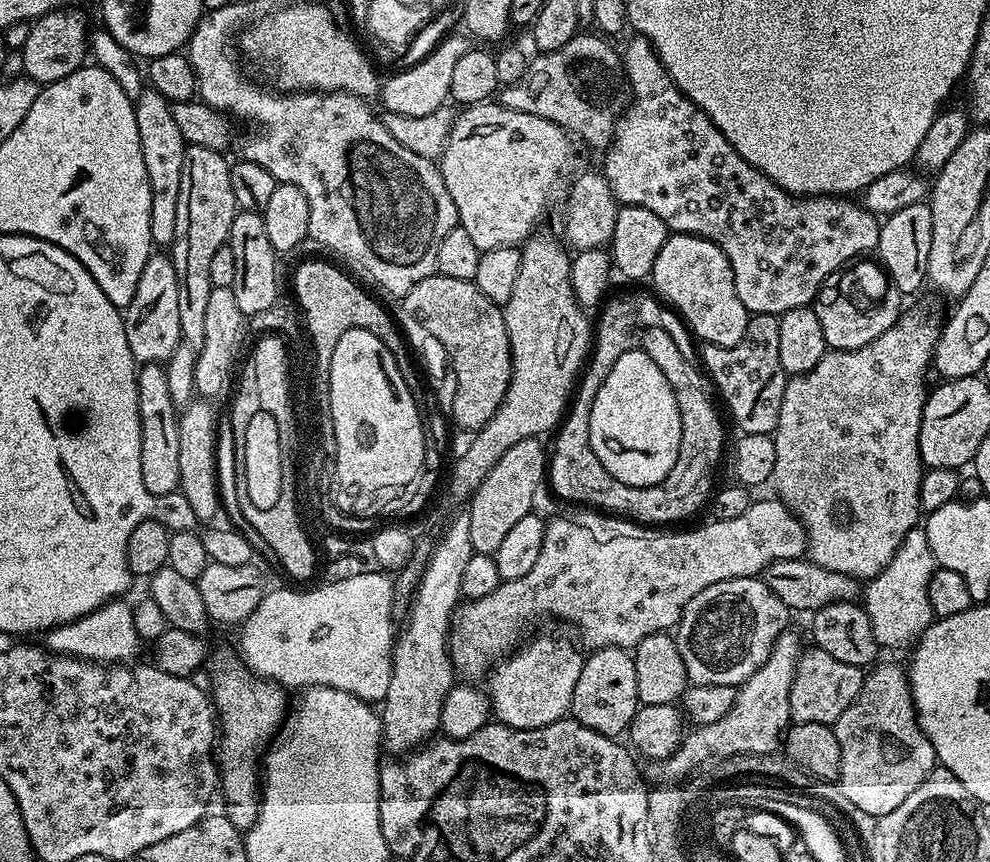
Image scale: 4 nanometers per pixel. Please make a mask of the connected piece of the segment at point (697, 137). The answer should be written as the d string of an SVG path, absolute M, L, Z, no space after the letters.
M636 34L631 37L625 48L622 48L622 59L624 62L624 77L628 79L631 100L627 108L617 119L616 128L612 132L612 143L608 145L604 156L604 168L602 175L605 182L610 186L612 196L621 205L642 206L646 210L651 210L653 214L658 214L662 222L666 222L669 233L685 232L691 236L701 236L710 242L714 242L726 254L730 262L730 270L734 270L734 290L738 290L738 298L742 298L742 306L746 306L749 314L770 314L779 316L781 312L789 312L795 308L802 308L811 305L816 299L816 293L820 291L824 284L824 279L831 272L839 272L845 264L863 257L865 254L875 253L878 249L878 238L880 237L881 221L863 203L854 201L852 198L841 198L839 196L793 196L792 193L782 190L773 180L766 178L714 126L714 122L704 111L692 101L687 94L677 88L675 82L670 78L670 74L664 68L664 63L656 56L656 51L652 49L652 44L645 36Z

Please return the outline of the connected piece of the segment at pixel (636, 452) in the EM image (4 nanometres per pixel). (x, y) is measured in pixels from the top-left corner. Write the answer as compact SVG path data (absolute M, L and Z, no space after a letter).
M638 346L626 349L618 362L610 366L606 382L598 386L598 394L590 410L590 446L594 454L598 454L598 462L602 462L609 474L626 486L645 488L663 484L666 474L674 470L674 462L678 462L681 442L682 418L678 402L674 402L674 390L670 390L670 382L666 382L666 377L650 359L650 354L646 354Z

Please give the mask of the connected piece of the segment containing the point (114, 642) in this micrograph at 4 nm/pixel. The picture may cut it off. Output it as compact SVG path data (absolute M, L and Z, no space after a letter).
M120 598L109 600L98 610L74 622L49 628L42 640L43 647L58 656L77 656L80 660L99 662L105 666L135 661L139 657L136 655L140 652L142 639L134 626L133 605L124 602Z

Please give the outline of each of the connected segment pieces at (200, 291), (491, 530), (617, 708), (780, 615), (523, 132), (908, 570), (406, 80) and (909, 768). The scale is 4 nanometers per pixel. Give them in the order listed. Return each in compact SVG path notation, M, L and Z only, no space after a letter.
M206 146L185 147L182 158L181 189L178 193L177 226L174 229L173 242L170 245L170 255L174 262L174 270L178 274L178 326L183 343L193 346L203 344L206 338L205 319L206 305L210 299L210 262L219 248L225 247L230 234L230 226L234 222L236 213L236 199L234 190L230 186L230 164L224 161L224 152L215 152Z
M539 439L514 442L498 462L494 470L482 478L482 486L467 501L466 514L470 518L470 542L472 550L478 556L495 557L498 546L502 546L507 532L528 512L533 511L536 500L536 468L543 469L546 464L546 448Z
M598 648L587 653L582 674L578 674L578 686L574 686L574 698L570 709L571 719L582 722L598 734L620 738L627 733L636 709L641 707L638 698L638 682L634 678L632 652L627 648Z
M754 576L730 578L706 586L684 607L679 624L674 629L676 645L686 662L688 678L692 684L713 684L714 686L739 686L750 678L766 662L780 633L789 627L790 609L768 589L763 579Z
M498 102L469 104L457 115L438 167L446 190L450 190L450 198L454 198L458 226L470 234L481 253L523 245L537 231L536 223L543 218L560 175L572 164L571 142L569 133L554 122L503 108Z
M917 526L906 534L902 546L890 558L890 562L874 579L862 588L862 607L870 618L874 638L885 649L915 645L924 631L934 622L930 604L930 578L938 565L930 550L923 527Z
M447 35L424 60L409 68L396 70L389 80L385 79L381 83L378 100L384 103L382 106L384 112L410 114L414 118L422 118L422 114L434 114L434 110L443 108L449 103L454 65L462 59L462 54L466 54L470 47L469 37L458 35Z
M879 664L865 675L858 698L842 710L834 725L842 750L838 783L854 806L874 817L885 816L902 806L938 764L930 738L926 738L916 721L905 665Z

